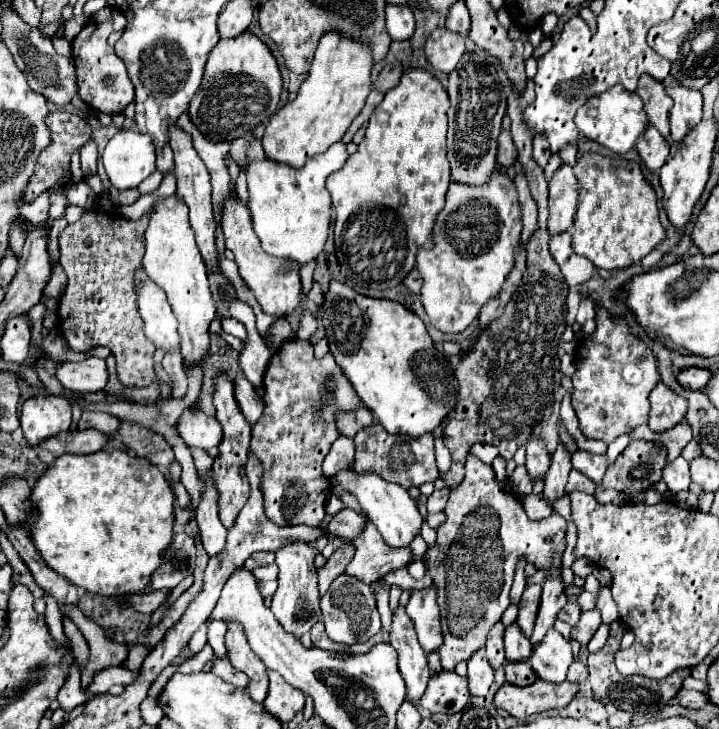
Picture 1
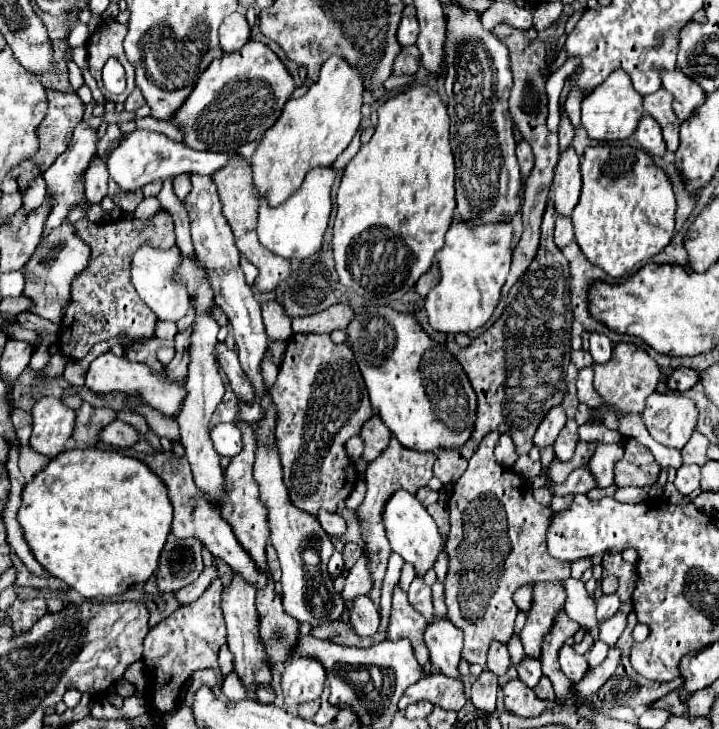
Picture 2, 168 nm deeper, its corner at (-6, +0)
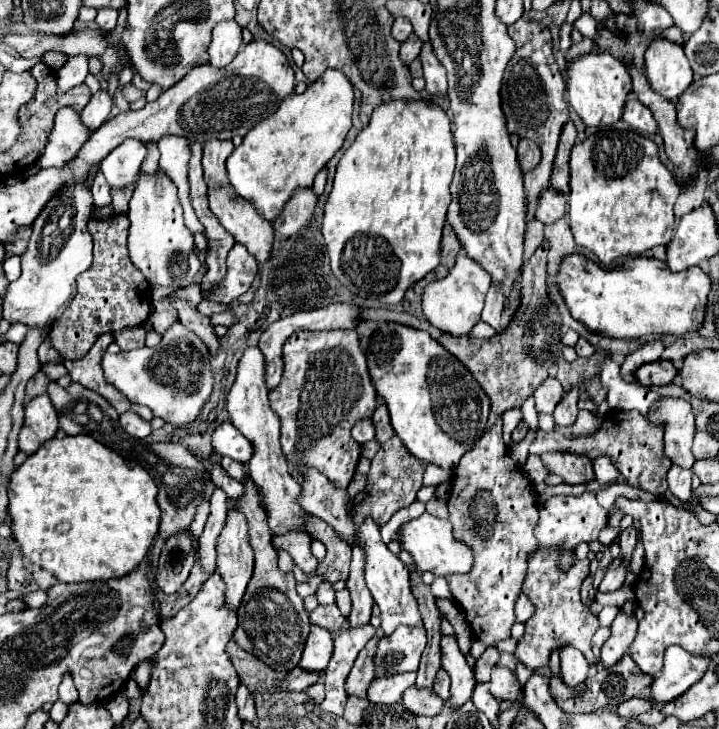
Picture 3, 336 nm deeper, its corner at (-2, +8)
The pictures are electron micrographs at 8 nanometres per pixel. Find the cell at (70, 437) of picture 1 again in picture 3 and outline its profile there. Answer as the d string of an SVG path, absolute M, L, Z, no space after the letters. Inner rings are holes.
M133 411L123 413L123 415L119 417L119 423L121 423L121 427L123 427L131 437L135 437L135 439L145 439L145 437L151 433L149 423L143 421L143 419L141 419L137 413L133 413Z

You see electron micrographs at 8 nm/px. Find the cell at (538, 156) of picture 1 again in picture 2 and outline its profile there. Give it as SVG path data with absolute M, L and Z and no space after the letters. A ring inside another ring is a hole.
M568 58L566 62L555 71L546 81L545 89L549 99L547 127L549 131L557 131L559 125L559 95L564 80L579 66L578 58Z

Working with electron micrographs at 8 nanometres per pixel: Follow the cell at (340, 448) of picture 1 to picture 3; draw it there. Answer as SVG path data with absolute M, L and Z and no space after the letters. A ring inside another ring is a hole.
M371 419L357 421L357 425L353 425L353 429L351 429L351 435L353 435L353 439L357 443L371 441L373 439L373 423L371 423Z

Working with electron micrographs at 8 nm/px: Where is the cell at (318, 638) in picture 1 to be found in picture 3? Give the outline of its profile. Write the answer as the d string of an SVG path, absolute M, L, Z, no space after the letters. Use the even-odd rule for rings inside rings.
M319 605L317 609L311 611L311 623L317 625L317 627L323 627L323 629L329 629L329 633L337 635L343 627L343 621L345 617L341 615L341 611L335 607L335 605Z

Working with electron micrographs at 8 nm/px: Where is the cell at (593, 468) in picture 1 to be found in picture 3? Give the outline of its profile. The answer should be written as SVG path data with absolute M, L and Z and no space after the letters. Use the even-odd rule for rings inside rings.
M597 457L593 461L593 469L595 469L595 479L597 483L611 483L611 481L617 481L621 475L617 471L617 467L609 461L609 457Z

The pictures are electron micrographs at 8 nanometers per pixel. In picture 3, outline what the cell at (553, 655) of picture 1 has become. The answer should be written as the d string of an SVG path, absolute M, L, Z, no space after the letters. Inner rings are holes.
M571 645L561 647L561 673L565 685L573 687L577 683L583 683L587 679L587 669L589 663L585 655L579 653L579 649L573 649Z

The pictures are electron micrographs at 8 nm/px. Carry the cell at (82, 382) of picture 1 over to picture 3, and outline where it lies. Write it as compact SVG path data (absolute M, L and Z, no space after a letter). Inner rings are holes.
M175 323L167 333L163 333L163 341L159 345L167 347L141 347L119 353L105 351L101 357L103 375L107 383L119 389L131 403L149 407L155 417L173 425L193 423L207 403L213 387L209 351L201 339L181 323Z

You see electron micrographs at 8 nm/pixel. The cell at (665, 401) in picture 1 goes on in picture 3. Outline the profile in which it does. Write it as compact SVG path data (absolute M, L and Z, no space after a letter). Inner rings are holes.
M659 397L647 415L649 423L665 427L665 455L681 465L693 467L695 457L691 455L691 443L695 435L695 419L691 405L685 399Z

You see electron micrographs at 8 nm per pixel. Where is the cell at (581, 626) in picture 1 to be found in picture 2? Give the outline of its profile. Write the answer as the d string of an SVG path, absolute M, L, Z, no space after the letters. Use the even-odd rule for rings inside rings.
M611 593L611 595L603 595L603 597L599 597L599 599L597 599L597 617L599 617L599 621L611 617L611 615L619 609L619 605L621 605L621 601L619 601L617 593Z

